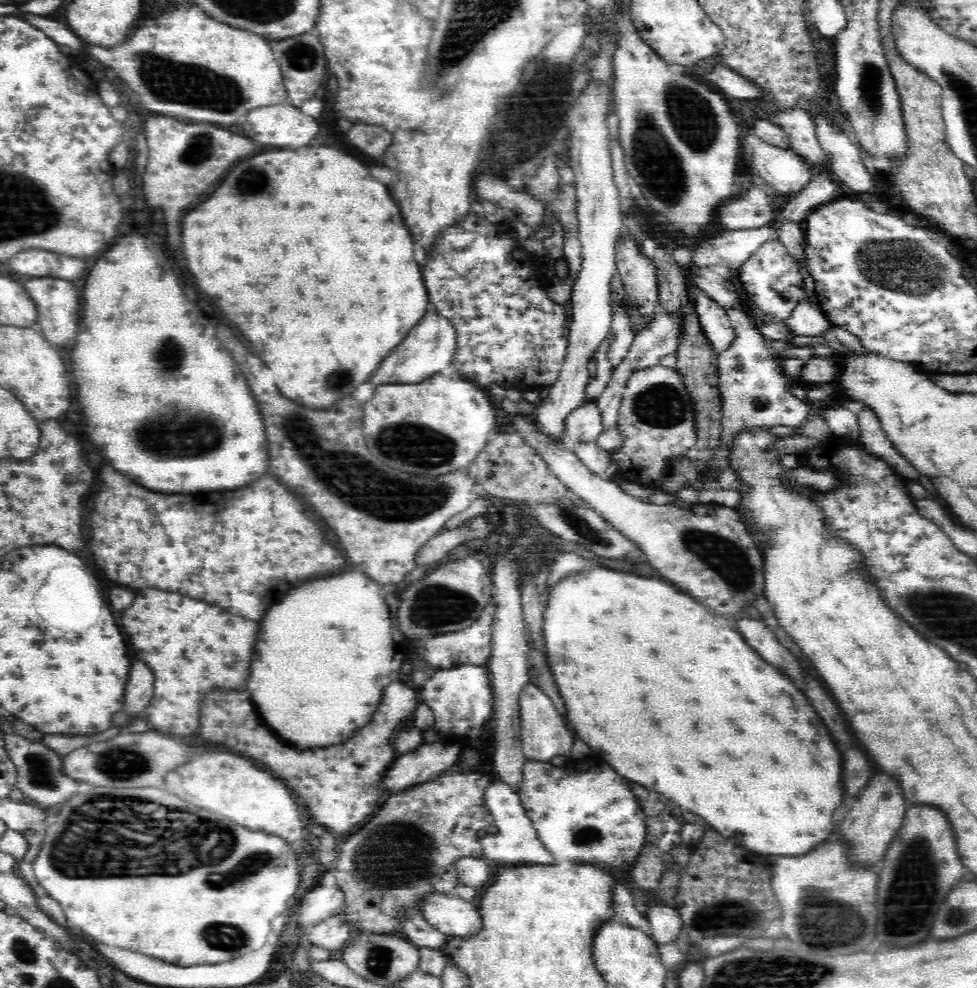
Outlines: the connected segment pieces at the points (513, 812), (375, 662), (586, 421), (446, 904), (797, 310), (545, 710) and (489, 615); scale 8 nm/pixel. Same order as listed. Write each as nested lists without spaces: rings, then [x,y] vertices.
[[[493,781],[484,792],[484,804],[493,816],[492,824],[498,828],[494,836],[481,838],[483,857],[486,860],[491,863],[521,863],[522,861],[541,865],[555,863],[556,858],[538,838],[536,829],[527,817],[526,811],[521,805],[519,794],[515,792],[514,788],[501,781]]]
[[[344,572],[340,576],[332,576],[332,578],[324,578],[324,580],[314,580],[314,582],[306,582],[300,588],[292,588],[276,606],[272,606],[264,618],[260,620],[260,634],[254,646],[254,654],[252,654],[252,662],[250,662],[250,678],[248,678],[247,690],[250,690],[252,698],[254,698],[254,706],[258,706],[258,712],[262,714],[264,722],[268,726],[272,726],[274,730],[278,730],[282,734],[282,738],[290,738],[294,744],[304,748],[310,746],[332,746],[338,744],[343,739],[350,738],[350,734],[354,734],[354,730],[358,726],[364,726],[366,722],[370,722],[370,714],[374,714],[374,710],[378,708],[378,702],[382,698],[382,690],[390,684],[390,682],[398,681],[402,670],[402,664],[406,661],[406,654],[402,650],[396,650],[394,644],[394,616],[398,612],[398,598],[394,598],[384,586],[372,582],[370,578],[366,578],[366,574],[362,572]]]
[[[594,401],[584,402],[566,418],[565,437],[571,446],[594,442],[602,432],[602,414]]]
[[[428,894],[420,900],[421,916],[446,938],[468,937],[483,928],[479,910],[471,901],[450,894]]]
[[[808,298],[798,303],[783,323],[796,336],[818,336],[834,326],[825,316],[816,298],[813,302]]]
[[[532,681],[521,690],[519,713],[522,722],[522,748],[526,758],[530,760],[550,761],[550,758],[554,758],[554,756],[570,752],[570,748],[574,744],[574,736],[570,734],[570,730],[560,720],[560,714],[552,706],[552,700],[544,692],[540,692],[540,689]]]
[[[487,603],[483,607],[480,616],[468,628],[431,637],[429,641],[426,641],[424,652],[421,654],[423,664],[428,663],[430,666],[439,668],[452,668],[458,664],[485,665],[491,655],[491,632],[495,614],[496,607],[494,603]]]

